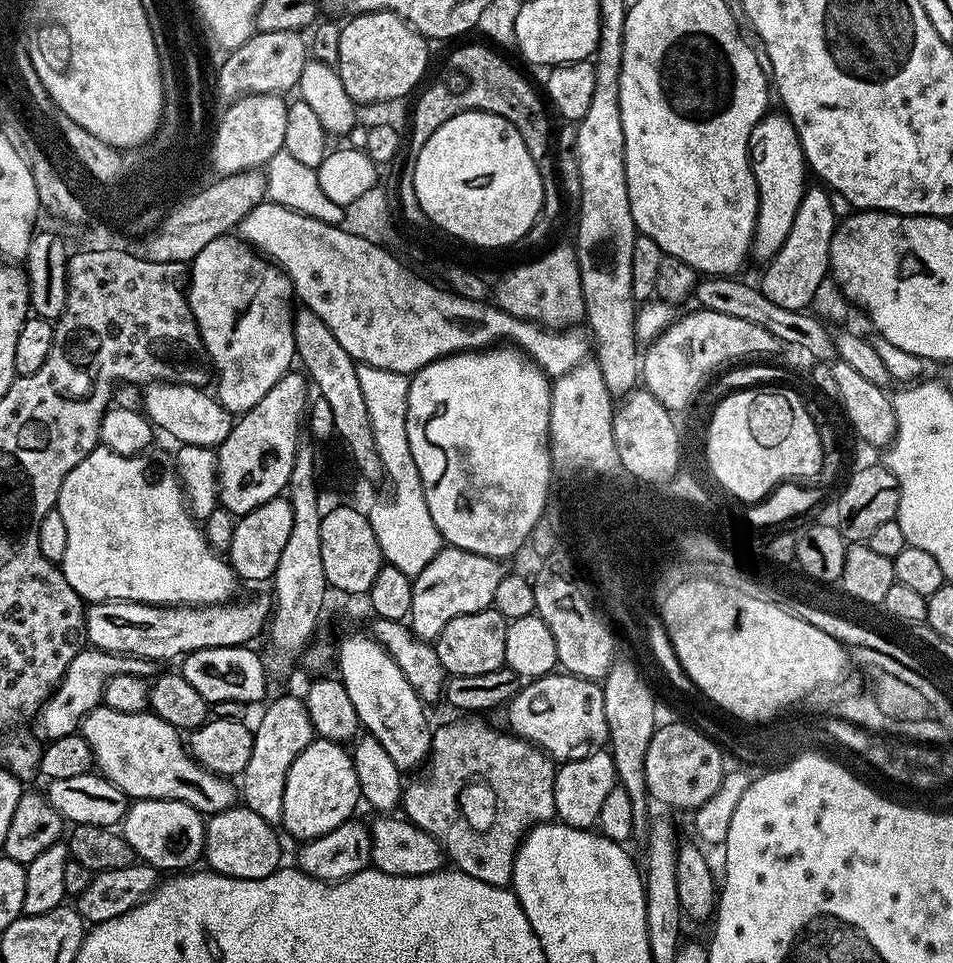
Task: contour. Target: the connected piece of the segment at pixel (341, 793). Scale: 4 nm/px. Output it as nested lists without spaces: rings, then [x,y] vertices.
[[[313,738],[306,750],[294,758],[294,766],[290,766],[290,774],[286,774],[282,828],[296,842],[307,842],[322,834],[330,834],[330,830],[353,819],[355,812],[352,811],[361,800],[351,751],[333,740]]]

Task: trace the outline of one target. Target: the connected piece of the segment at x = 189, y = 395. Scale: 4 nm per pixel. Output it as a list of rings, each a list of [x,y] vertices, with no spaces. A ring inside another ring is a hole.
[[[149,384],[143,389],[142,411],[152,425],[160,428],[168,436],[173,436],[180,444],[206,446],[216,450],[230,434],[234,423],[233,413],[220,405],[211,391],[203,392],[203,387],[194,384]]]

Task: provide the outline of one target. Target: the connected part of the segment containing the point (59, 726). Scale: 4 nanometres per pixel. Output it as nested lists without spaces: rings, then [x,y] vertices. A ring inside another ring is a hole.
[[[85,647],[83,652],[70,662],[64,677],[56,687],[50,699],[40,707],[35,717],[35,735],[41,741],[49,742],[62,738],[64,735],[75,733],[83,724],[86,714],[90,710],[101,707],[104,699],[104,687],[110,678],[115,676],[138,676],[152,678],[157,675],[158,664],[155,660],[143,660],[137,656],[119,656],[113,652],[104,652],[101,648]]]

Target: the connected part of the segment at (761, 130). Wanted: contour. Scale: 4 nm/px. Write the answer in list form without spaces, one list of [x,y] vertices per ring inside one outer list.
[[[769,110],[754,126],[748,143],[748,154],[752,161],[752,173],[758,190],[758,214],[756,232],[752,235],[751,255],[767,262],[782,250],[790,226],[794,226],[794,214],[798,214],[798,202],[810,184],[810,169],[804,160],[804,151],[798,142],[798,134],[783,111]]]

